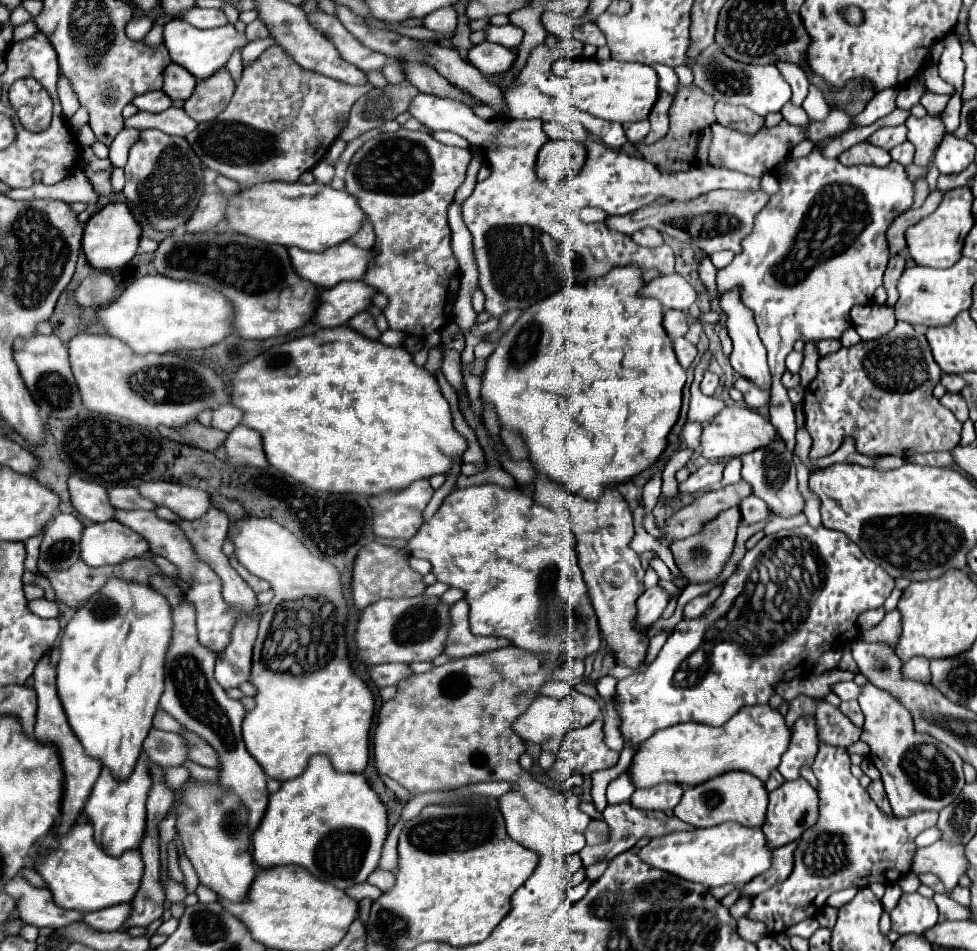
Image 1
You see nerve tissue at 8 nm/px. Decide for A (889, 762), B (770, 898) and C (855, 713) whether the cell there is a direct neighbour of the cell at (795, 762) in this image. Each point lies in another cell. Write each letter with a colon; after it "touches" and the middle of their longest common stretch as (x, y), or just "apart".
A: apart
B: touches (815, 755)
C: apart

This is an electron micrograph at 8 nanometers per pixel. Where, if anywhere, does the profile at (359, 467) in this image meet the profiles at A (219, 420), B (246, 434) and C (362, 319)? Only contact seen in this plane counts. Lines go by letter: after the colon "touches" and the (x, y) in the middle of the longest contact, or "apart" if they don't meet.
A: touches (239, 410)
B: touches (262, 439)
C: touches (360, 333)

